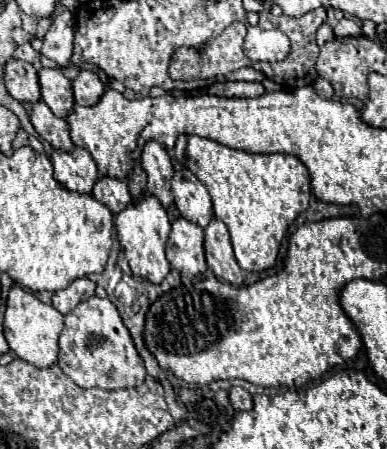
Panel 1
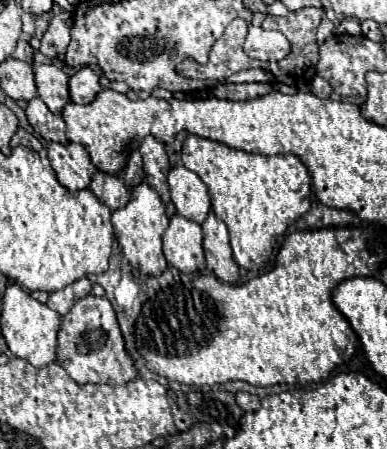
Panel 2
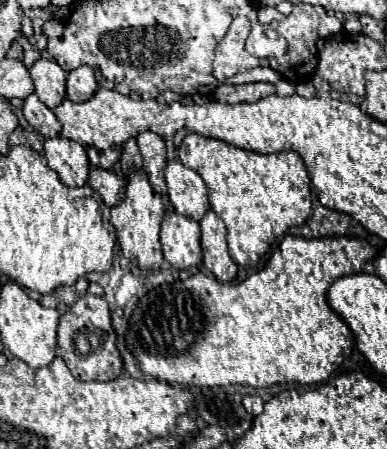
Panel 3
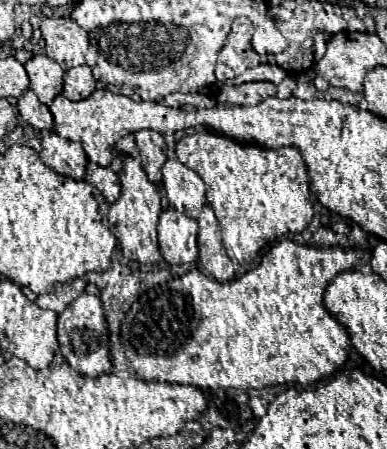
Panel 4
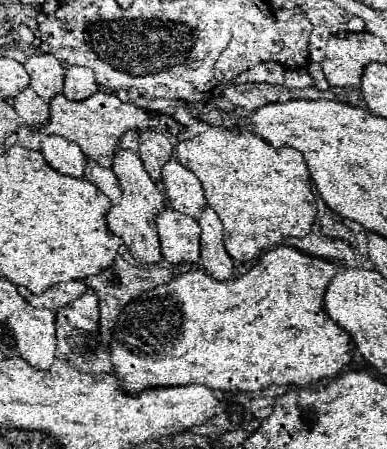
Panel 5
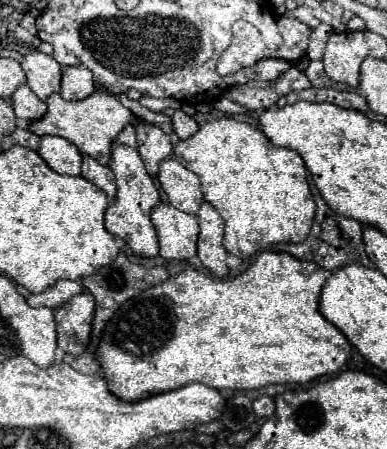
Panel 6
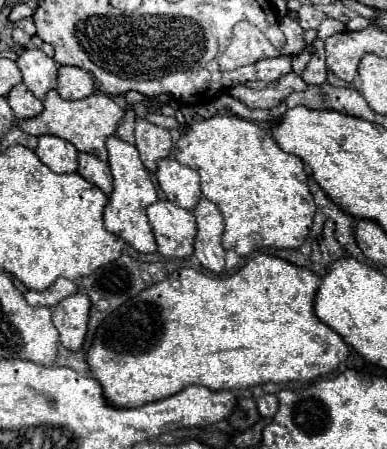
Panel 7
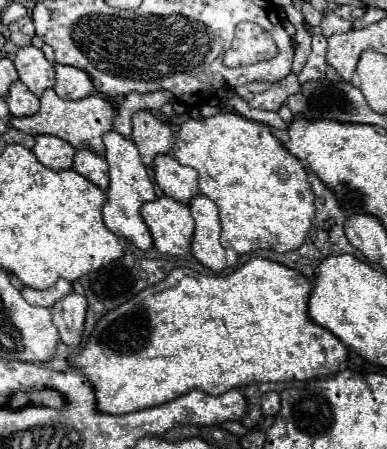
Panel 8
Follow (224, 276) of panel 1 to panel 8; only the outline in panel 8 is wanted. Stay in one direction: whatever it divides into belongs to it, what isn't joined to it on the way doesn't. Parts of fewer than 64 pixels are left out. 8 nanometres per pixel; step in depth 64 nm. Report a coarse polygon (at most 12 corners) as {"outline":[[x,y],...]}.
{"outline":[[198,194],[192,256],[219,273],[226,268],[216,204]]}

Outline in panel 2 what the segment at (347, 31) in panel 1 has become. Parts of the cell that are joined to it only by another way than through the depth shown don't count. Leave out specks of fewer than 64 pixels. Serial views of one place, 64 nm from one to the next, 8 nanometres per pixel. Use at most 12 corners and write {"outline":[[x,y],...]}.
{"outline":[[344,18],[338,24],[340,34],[360,34],[358,18]]}

